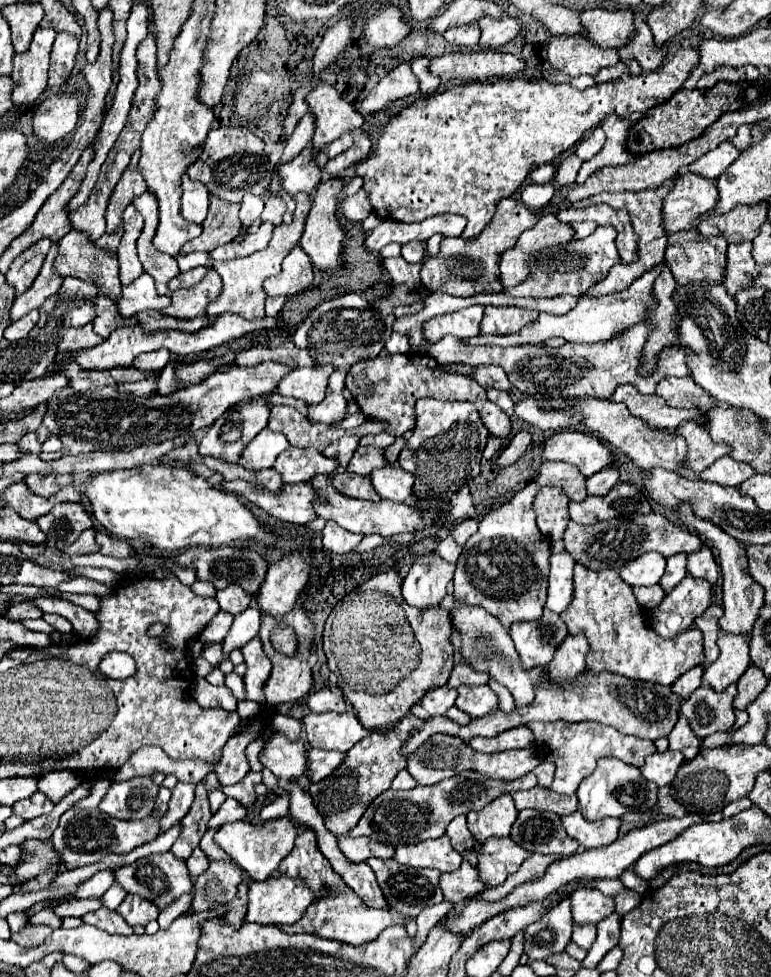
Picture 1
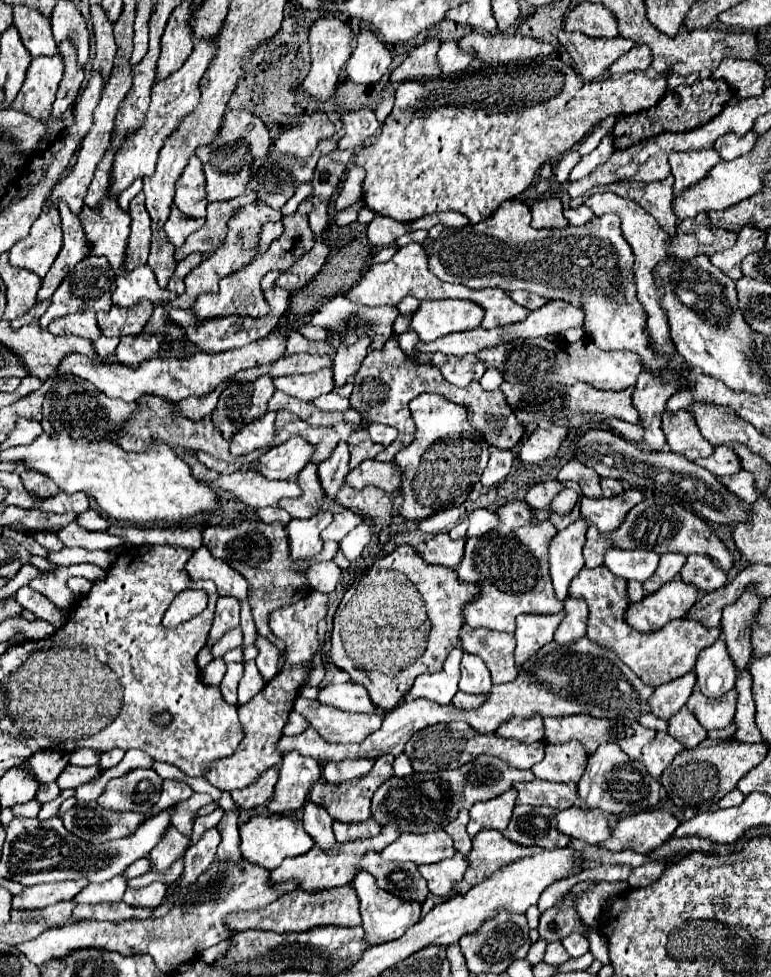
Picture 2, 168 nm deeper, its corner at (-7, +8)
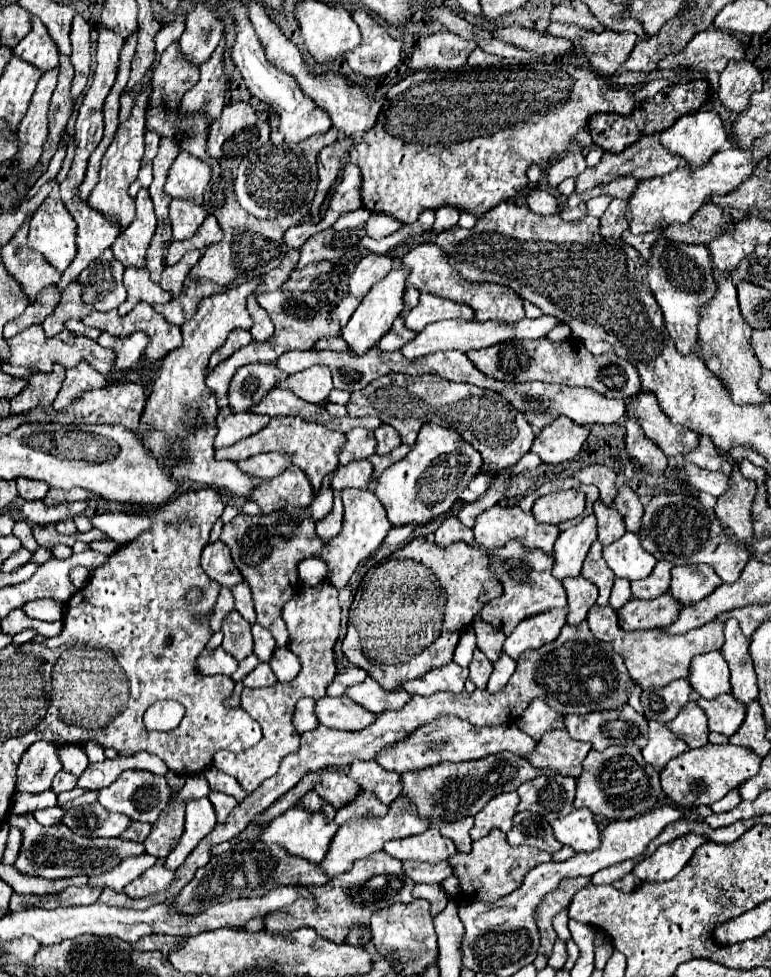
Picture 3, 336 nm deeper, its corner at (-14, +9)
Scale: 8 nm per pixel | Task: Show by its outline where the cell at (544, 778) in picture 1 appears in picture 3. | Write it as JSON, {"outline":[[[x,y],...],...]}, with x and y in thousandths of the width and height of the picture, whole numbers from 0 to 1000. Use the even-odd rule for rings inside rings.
{"outline":[[[719,747],[698,759],[687,778],[695,786],[711,786],[724,792],[750,796],[755,792],[755,780],[765,766],[765,759],[742,757],[734,747]]]}

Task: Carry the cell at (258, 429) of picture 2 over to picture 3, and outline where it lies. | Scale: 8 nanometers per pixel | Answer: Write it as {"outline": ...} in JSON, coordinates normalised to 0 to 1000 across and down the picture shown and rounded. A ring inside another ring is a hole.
{"outline":[[[285,418],[285,424],[280,426],[280,459],[296,459],[335,440],[340,440],[350,432],[350,426],[332,424],[332,422],[314,422],[314,424],[298,424],[293,418]]]}

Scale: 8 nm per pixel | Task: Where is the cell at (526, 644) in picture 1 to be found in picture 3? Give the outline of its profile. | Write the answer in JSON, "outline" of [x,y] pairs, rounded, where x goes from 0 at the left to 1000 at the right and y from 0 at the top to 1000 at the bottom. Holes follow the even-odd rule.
{"outline":[[[719,622],[703,628],[693,628],[693,633],[677,635],[674,641],[656,653],[654,667],[672,676],[682,665],[700,663],[724,653],[732,639],[734,622]]]}

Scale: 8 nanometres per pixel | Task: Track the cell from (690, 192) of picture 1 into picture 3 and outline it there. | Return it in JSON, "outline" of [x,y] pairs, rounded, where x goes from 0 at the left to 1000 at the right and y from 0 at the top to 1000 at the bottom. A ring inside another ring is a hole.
{"outline":[[[908,111],[903,117],[890,117],[879,125],[874,125],[872,131],[866,131],[864,135],[856,137],[859,149],[864,149],[864,154],[869,154],[872,158],[887,162],[890,168],[895,170],[895,174],[905,174],[911,170],[916,170],[923,164],[923,160],[939,149],[942,143],[944,143],[942,131],[939,131],[934,119],[923,111]]]}

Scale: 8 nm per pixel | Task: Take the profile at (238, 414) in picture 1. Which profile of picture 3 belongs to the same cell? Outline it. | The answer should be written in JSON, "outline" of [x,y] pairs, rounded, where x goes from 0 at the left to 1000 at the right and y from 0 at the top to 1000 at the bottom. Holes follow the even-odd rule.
{"outline":[[[319,373],[309,377],[296,397],[298,422],[322,422],[371,385],[355,373]]]}

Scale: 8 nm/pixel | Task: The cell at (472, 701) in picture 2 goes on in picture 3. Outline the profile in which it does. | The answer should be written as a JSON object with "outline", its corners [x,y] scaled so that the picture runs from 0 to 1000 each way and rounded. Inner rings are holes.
{"outline":[[[654,669],[654,673],[649,673],[646,682],[641,682],[641,688],[638,688],[636,696],[633,696],[630,706],[633,706],[636,710],[649,708],[649,706],[651,706],[651,702],[656,702],[659,694],[667,690],[667,684],[669,684],[669,676],[667,676],[667,673],[661,673],[659,669]]]}

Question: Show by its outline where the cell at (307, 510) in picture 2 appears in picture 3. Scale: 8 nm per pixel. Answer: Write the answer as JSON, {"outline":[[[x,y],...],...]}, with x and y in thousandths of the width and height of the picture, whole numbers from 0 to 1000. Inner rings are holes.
{"outline":[[[387,477],[371,479],[361,489],[342,491],[335,502],[329,502],[329,514],[340,520],[340,526],[350,526],[371,518],[402,518],[405,512],[407,499],[402,489]]]}

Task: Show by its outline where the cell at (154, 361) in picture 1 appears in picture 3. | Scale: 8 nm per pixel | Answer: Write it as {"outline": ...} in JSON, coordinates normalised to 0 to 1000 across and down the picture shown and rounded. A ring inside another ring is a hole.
{"outline":[[[132,340],[132,344],[127,346],[127,352],[135,356],[150,358],[150,362],[153,362],[150,379],[169,379],[169,377],[179,375],[179,371],[184,368],[184,362],[192,356],[195,346],[187,340],[174,340],[163,346],[148,346],[148,344]]]}

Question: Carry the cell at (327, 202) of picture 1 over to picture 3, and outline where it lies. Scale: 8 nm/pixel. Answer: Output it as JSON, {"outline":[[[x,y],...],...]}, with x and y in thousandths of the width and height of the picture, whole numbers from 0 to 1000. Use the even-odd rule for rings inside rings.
{"outline":[[[444,141],[438,145],[433,145],[433,149],[423,149],[415,160],[412,160],[412,180],[415,180],[415,186],[412,186],[412,194],[410,194],[410,201],[407,201],[407,207],[405,207],[405,219],[412,221],[415,219],[415,211],[425,199],[425,194],[431,192],[433,184],[438,182],[441,174],[444,174],[444,162],[451,160],[451,154],[459,149],[457,141]]]}

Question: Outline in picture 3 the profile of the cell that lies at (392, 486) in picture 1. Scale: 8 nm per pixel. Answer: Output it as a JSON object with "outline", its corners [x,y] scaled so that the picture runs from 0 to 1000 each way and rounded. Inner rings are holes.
{"outline":[[[477,471],[457,473],[451,477],[438,477],[438,485],[431,489],[428,497],[433,502],[446,502],[446,499],[477,502],[477,497],[485,493],[482,483],[485,483],[485,477]]]}

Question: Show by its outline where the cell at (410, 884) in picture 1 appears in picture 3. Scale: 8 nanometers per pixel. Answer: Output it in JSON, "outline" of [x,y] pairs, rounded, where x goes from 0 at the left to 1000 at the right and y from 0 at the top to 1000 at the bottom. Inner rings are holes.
{"outline":[[[493,870],[488,874],[480,874],[477,878],[459,882],[454,893],[441,895],[438,899],[428,899],[420,907],[402,909],[407,913],[407,919],[412,919],[412,927],[402,927],[399,923],[381,923],[381,927],[371,927],[366,936],[353,936],[342,946],[350,956],[368,960],[374,960],[381,952],[399,948],[418,960],[444,966],[449,952],[464,944],[472,944],[477,948],[480,936],[485,931],[508,927],[514,923],[534,923],[534,909],[537,901],[524,893],[521,882]]]}

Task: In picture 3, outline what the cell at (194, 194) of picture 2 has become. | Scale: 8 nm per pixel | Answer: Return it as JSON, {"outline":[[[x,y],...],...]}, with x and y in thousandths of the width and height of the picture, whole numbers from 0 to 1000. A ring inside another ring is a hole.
{"outline":[[[233,156],[220,172],[215,199],[231,205],[246,205],[257,211],[265,207],[265,194],[272,186],[275,172],[246,156]]]}

